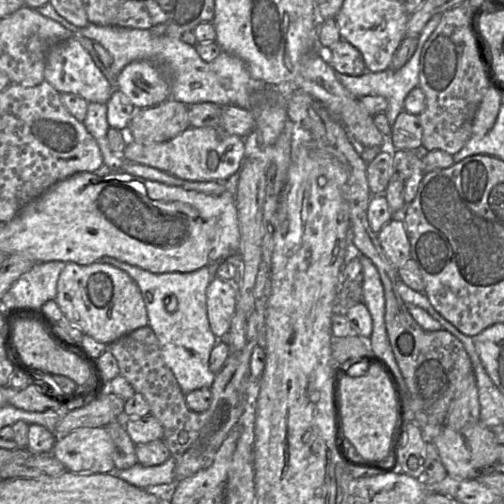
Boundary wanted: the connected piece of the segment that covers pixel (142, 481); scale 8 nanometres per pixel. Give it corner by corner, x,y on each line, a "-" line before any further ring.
171,456
163,464
145,467
139,463
125,470
114,469
110,473
137,488
171,490
175,485
175,460

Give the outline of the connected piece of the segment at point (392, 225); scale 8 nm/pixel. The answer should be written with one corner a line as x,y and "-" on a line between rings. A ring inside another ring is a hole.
391,219
377,233
378,240
394,268
401,267
410,256
410,242
403,221

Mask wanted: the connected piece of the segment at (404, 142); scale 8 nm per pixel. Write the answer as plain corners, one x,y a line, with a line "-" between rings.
401,111
388,138
391,150
416,150
422,144
422,125
419,115

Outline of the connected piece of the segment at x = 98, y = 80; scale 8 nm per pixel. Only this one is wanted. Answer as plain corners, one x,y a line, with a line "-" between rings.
76,36
59,42
49,50
45,61
44,80
59,93
72,93
81,96
88,103
107,104
113,92
108,79

